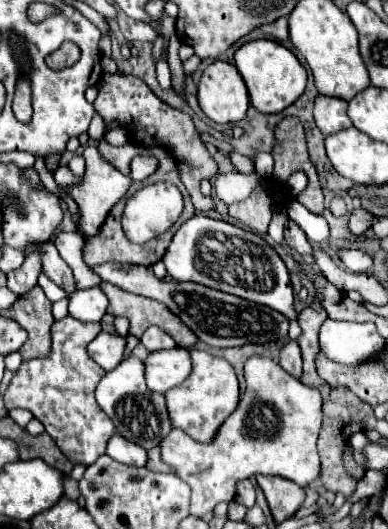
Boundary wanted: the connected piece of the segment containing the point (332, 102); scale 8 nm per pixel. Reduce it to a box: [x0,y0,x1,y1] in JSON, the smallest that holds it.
[314,94,352,136]

